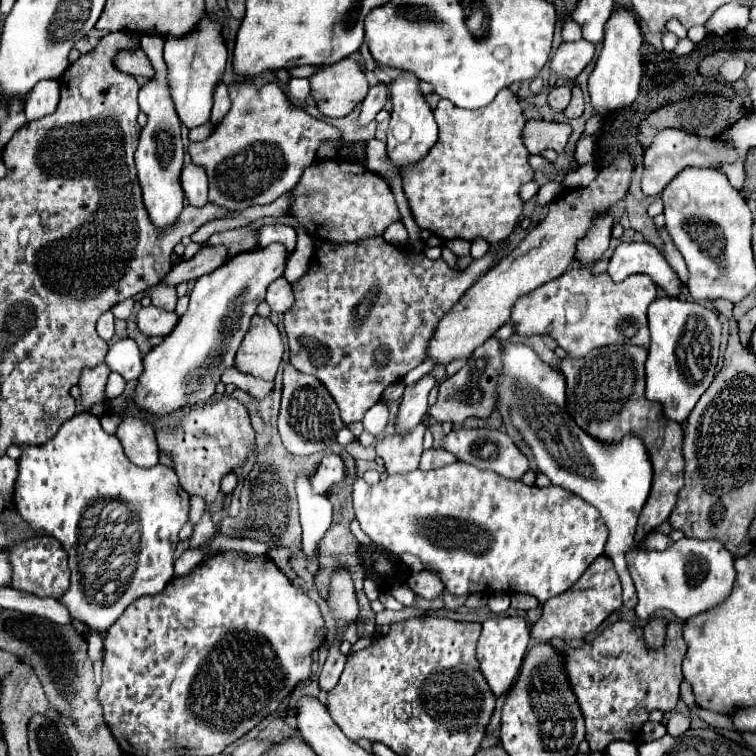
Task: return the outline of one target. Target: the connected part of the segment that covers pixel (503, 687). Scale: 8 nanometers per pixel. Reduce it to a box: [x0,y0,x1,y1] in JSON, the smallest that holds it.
[476,615,530,697]

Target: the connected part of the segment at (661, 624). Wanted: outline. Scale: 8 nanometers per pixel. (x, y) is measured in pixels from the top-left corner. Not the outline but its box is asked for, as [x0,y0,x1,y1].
[644,619,666,649]

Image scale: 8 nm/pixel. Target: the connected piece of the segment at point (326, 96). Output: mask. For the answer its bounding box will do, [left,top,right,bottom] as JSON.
[308,59,368,117]

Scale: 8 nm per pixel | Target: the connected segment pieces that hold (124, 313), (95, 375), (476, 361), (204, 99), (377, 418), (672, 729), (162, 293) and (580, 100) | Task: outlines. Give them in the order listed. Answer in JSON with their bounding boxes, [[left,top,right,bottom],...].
[[112,299,134,321],[80,363,110,411],[428,337,500,423],[164,15,228,129],[362,401,388,435],[666,713,690,737],[148,283,176,311],[564,87,584,119]]

